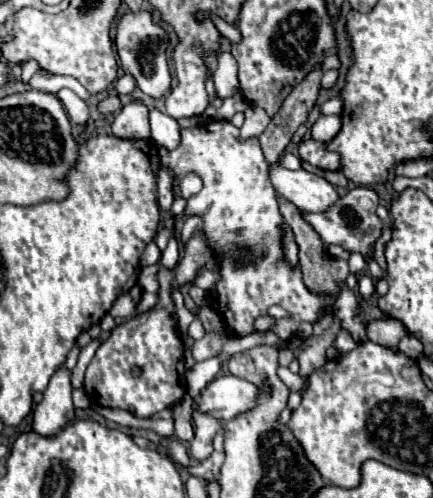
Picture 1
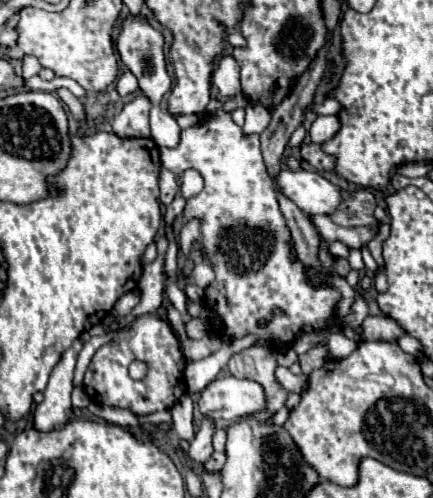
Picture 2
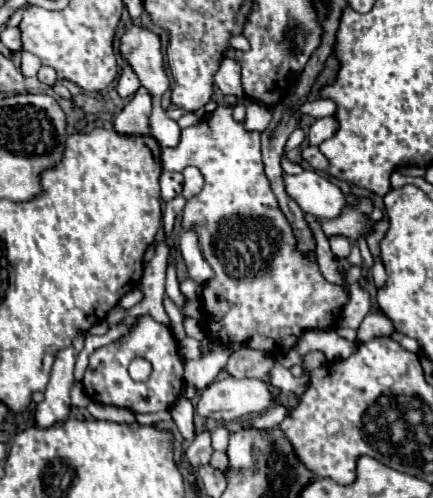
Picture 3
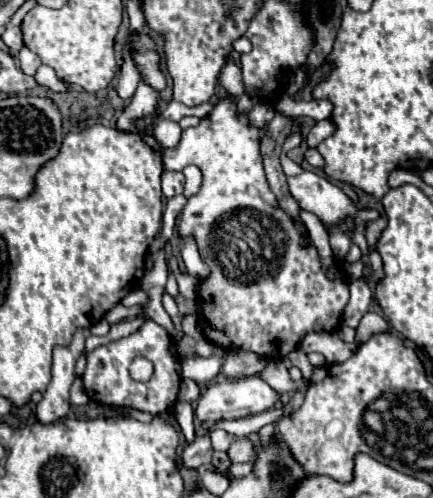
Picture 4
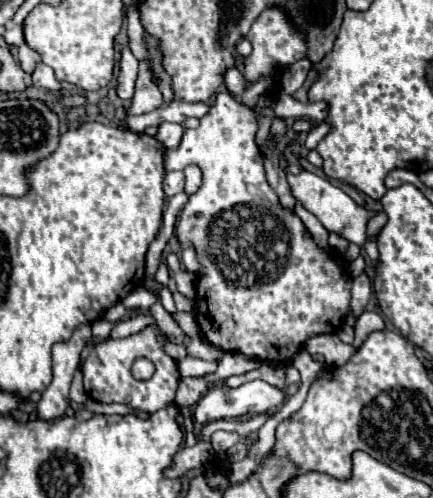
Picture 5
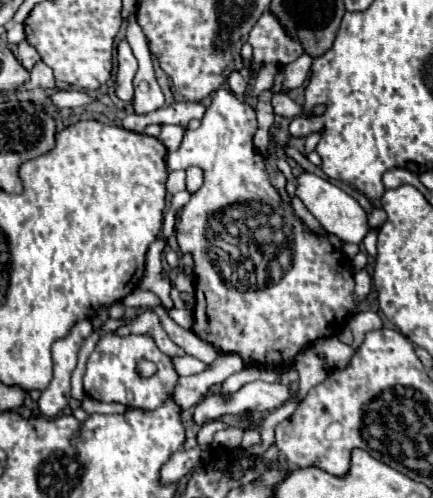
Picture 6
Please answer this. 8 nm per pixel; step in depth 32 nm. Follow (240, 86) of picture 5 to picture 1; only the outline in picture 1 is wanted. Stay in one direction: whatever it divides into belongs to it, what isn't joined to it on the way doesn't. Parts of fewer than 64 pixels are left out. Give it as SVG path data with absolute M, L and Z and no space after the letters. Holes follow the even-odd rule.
M228 52L218 54L218 64L216 64L216 70L212 76L214 76L216 92L220 98L230 98L240 90L238 64L232 54L228 54Z

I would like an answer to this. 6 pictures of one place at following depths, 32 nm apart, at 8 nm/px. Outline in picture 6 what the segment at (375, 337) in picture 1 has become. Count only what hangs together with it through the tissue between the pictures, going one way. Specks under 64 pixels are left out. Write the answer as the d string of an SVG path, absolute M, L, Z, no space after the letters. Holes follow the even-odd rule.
M358 312L356 316L352 316L346 324L354 336L354 342L352 342L352 348L358 348L364 340L364 334L370 332L370 330L376 330L382 326L382 320L376 312Z

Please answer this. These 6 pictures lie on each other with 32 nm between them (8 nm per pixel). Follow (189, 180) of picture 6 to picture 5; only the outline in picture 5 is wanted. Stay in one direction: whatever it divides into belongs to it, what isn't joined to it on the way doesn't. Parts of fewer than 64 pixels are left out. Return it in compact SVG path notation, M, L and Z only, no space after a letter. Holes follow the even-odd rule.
M188 166L184 170L184 174L186 174L186 194L190 196L190 194L194 194L200 188L200 184L202 184L202 172L200 172L198 166Z

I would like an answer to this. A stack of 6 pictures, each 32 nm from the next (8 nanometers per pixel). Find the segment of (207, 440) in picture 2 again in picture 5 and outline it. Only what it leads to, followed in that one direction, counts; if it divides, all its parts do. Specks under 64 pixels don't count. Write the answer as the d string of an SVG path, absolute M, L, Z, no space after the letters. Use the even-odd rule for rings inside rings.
M198 442L192 448L182 448L174 454L172 464L164 470L166 478L180 478L184 476L188 470L194 468L202 468L210 462L210 442Z

